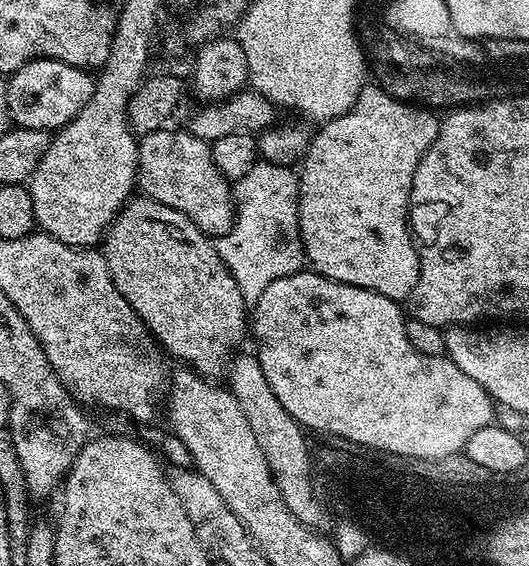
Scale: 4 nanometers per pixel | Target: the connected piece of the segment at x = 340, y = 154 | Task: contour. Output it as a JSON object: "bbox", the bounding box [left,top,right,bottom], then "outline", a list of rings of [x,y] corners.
{"bbox":[298,85,440,301],"outline":[[[365,85],[358,93],[358,101],[346,113],[342,113],[337,119],[330,119],[319,128],[316,136],[308,139],[308,150],[305,151],[302,162],[298,167],[300,176],[300,244],[304,247],[305,260],[310,264],[311,270],[318,275],[325,275],[336,283],[354,285],[362,289],[370,289],[374,293],[382,293],[382,297],[390,297],[397,301],[407,300],[409,293],[414,289],[420,272],[420,253],[414,242],[414,236],[410,230],[410,208],[408,198],[412,192],[414,173],[418,169],[418,161],[430,149],[434,137],[438,137],[440,119],[429,108],[423,105],[404,103],[400,99],[390,97],[377,85]]]}

